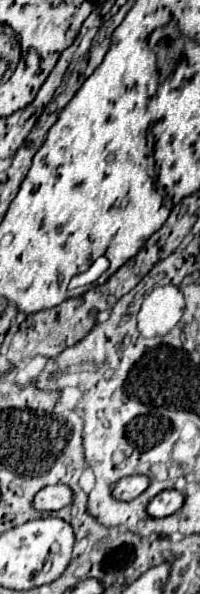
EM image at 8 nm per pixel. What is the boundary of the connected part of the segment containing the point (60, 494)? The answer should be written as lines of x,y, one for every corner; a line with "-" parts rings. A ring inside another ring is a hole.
55,484
45,486
37,496
33,498
33,506
39,512
57,512
73,502
73,490
67,484

